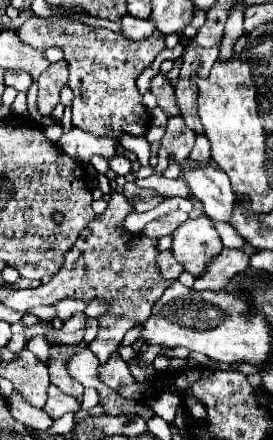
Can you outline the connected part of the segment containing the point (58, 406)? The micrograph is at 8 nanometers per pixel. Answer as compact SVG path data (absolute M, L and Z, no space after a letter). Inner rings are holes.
M50 385L48 387L48 401L44 405L44 411L52 417L52 419L58 419L60 415L68 413L68 411L78 411L80 409L80 403L70 397L70 395L64 395L58 387Z

